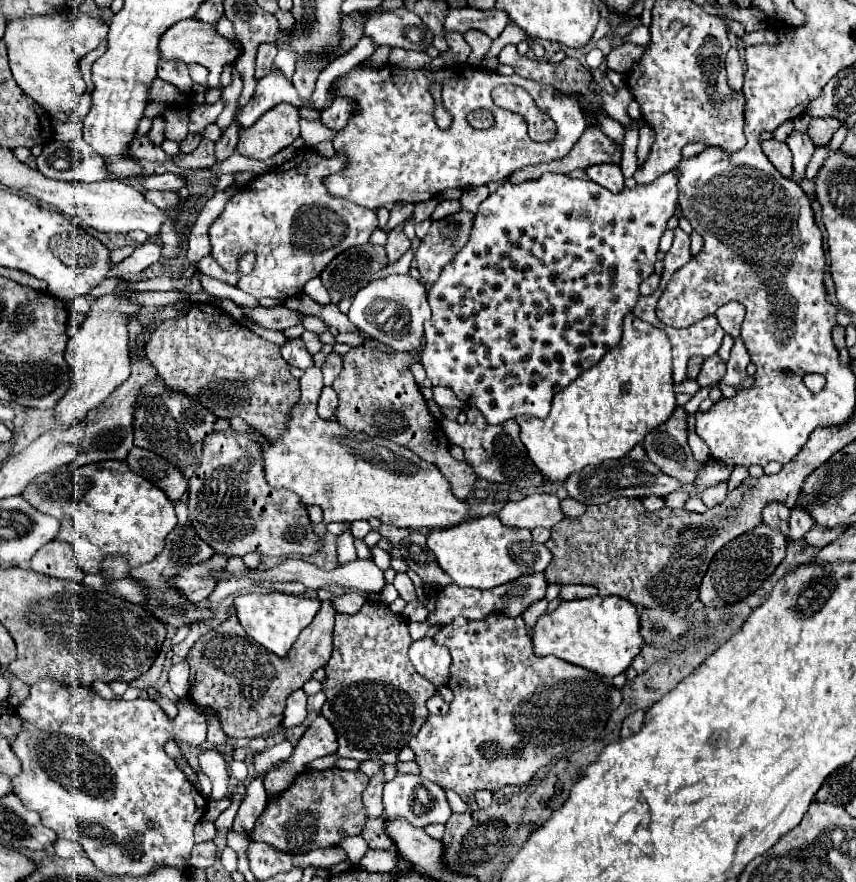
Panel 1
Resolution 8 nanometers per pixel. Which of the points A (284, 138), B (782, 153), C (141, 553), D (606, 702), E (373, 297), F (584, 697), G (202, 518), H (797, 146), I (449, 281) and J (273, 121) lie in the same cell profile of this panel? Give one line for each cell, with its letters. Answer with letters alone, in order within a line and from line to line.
A J
B
C
D F
E
G
H
I

